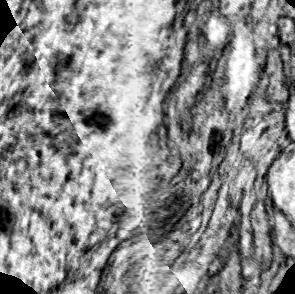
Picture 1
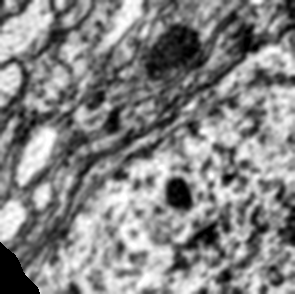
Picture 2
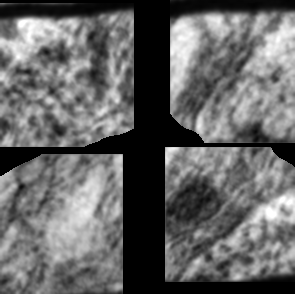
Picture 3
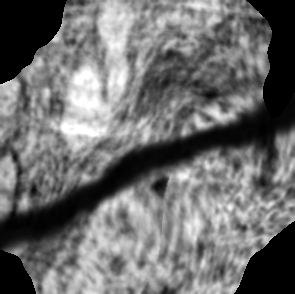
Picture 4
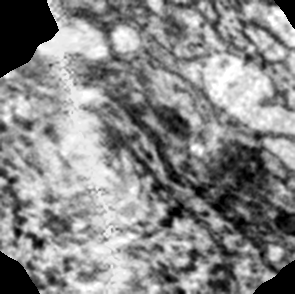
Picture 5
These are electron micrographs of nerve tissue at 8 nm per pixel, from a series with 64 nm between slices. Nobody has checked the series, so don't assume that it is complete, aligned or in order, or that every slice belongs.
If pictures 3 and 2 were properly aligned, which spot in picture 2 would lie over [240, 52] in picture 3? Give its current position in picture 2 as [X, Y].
[64, 222]

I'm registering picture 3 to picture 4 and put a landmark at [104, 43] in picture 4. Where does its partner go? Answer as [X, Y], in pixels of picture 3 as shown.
[113, 171]

